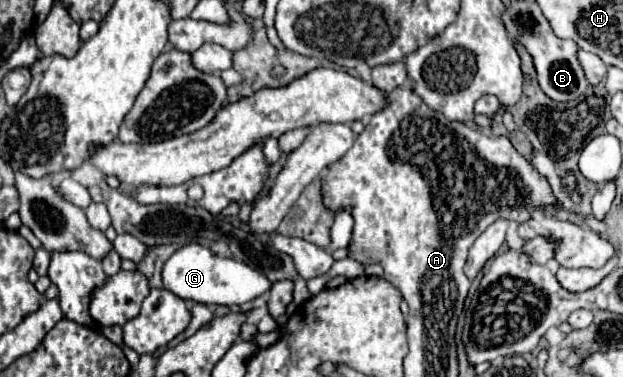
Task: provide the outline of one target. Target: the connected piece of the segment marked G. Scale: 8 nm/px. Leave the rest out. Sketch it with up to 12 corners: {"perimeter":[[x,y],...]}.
{"perimeter":[[205,245],[177,249],[163,287],[235,307],[269,291],[253,267]]}

